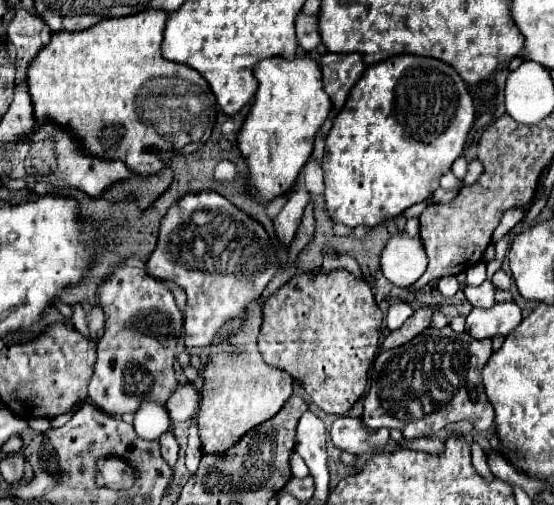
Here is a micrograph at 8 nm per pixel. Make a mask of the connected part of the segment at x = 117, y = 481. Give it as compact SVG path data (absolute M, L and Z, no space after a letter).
M109 457L109 459L99 460L97 467L97 487L127 489L133 485L133 469L129 469L129 465L125 461Z

